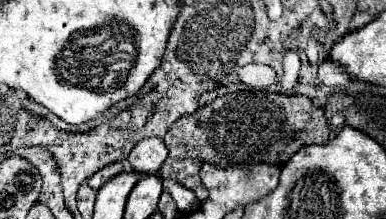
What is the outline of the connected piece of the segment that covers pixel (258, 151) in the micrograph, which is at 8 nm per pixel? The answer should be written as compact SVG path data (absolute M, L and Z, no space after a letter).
M235 91L217 97L169 127L165 135L169 157L161 167L161 177L193 189L201 201L207 201L207 189L199 177L203 163L221 169L247 169L259 163L285 165L301 147L325 145L327 141L329 127L323 109L313 105L311 99L269 91Z

